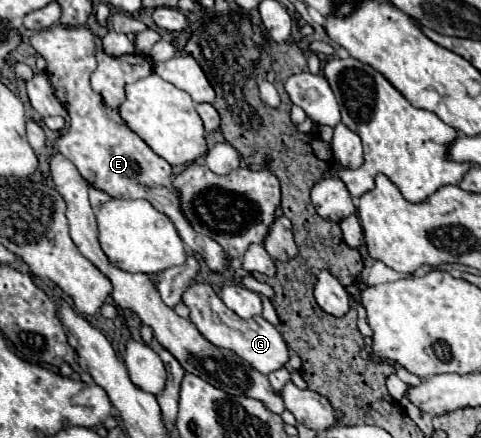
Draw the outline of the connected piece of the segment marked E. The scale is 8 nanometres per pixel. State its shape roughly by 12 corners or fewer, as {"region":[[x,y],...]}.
{"region":[[95,39],[29,41],[71,119],[55,151],[113,199],[147,199],[211,271],[231,257],[179,209],[171,165],[91,89]]}

